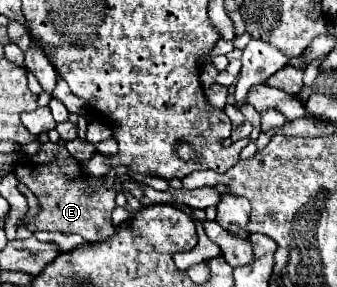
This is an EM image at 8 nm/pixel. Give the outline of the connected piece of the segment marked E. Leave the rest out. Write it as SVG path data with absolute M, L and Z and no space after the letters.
M44 143L40 153L26 157L16 165L16 171L24 171L24 183L38 197L40 213L28 225L32 233L36 231L60 231L76 233L86 241L104 241L114 233L112 209L116 207L116 191L98 187L86 187L86 177L82 175L80 163L66 151L62 143Z

